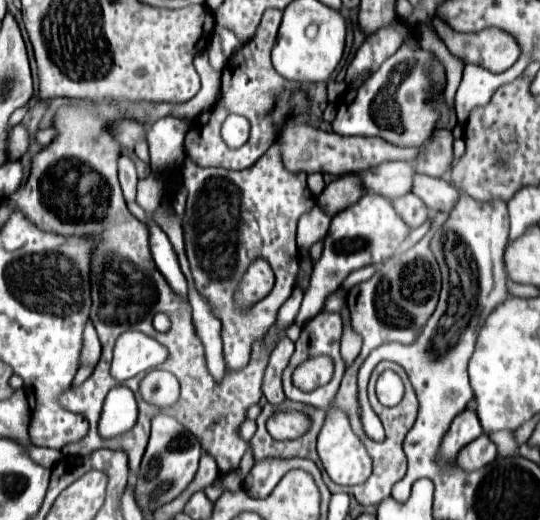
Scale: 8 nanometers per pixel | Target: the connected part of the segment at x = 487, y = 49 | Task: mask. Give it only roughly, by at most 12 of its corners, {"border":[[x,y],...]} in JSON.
{"border":[[433,20],[439,38],[463,64],[505,72],[519,58],[499,28],[473,34]]}

